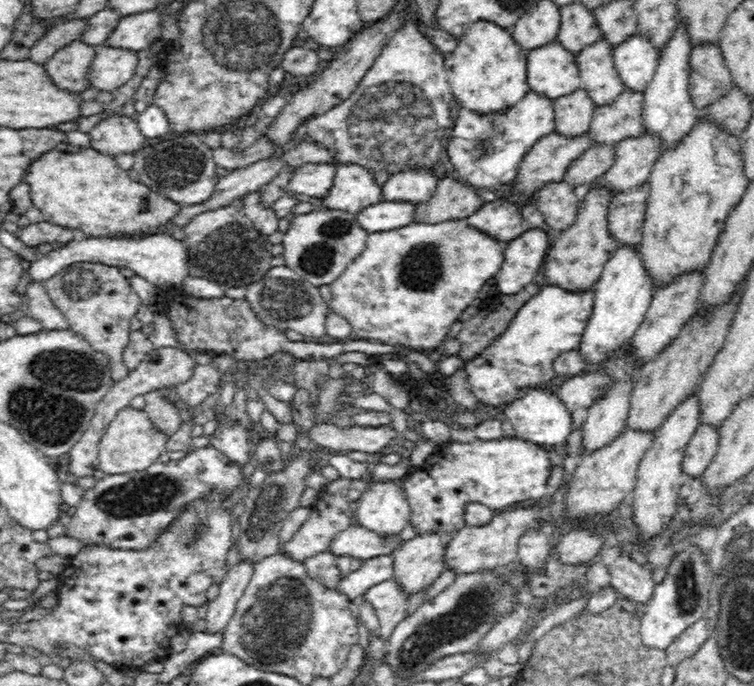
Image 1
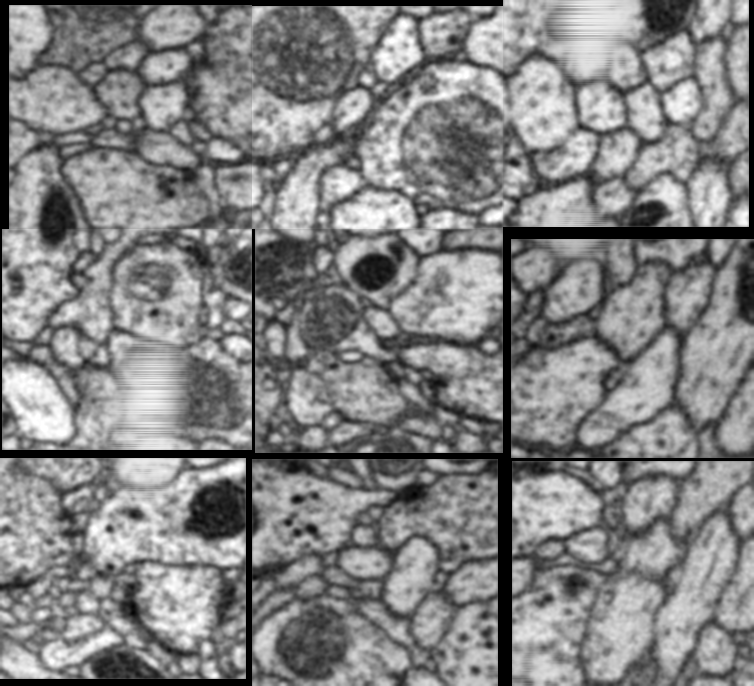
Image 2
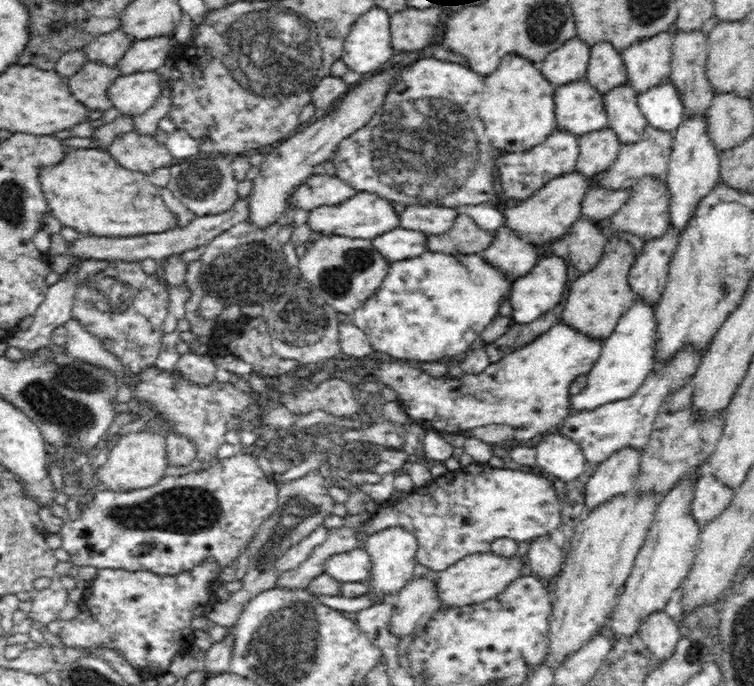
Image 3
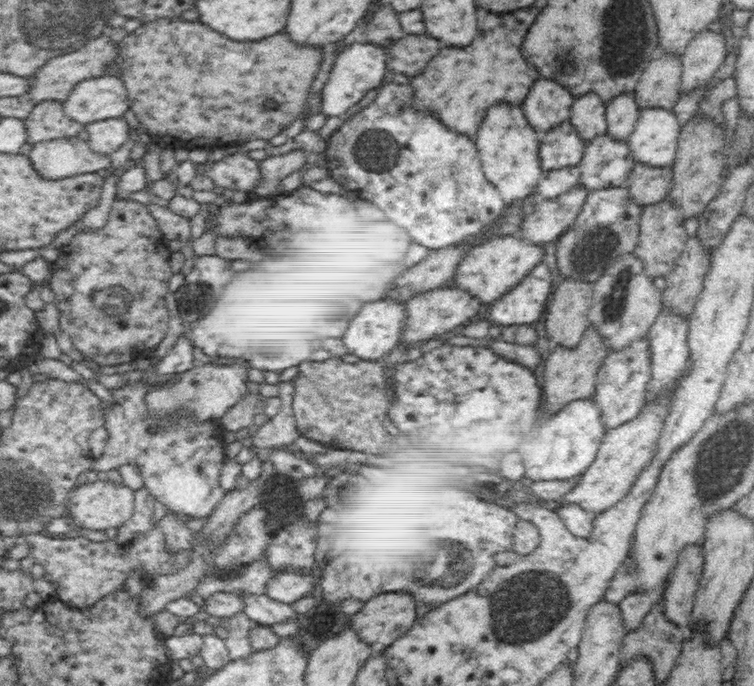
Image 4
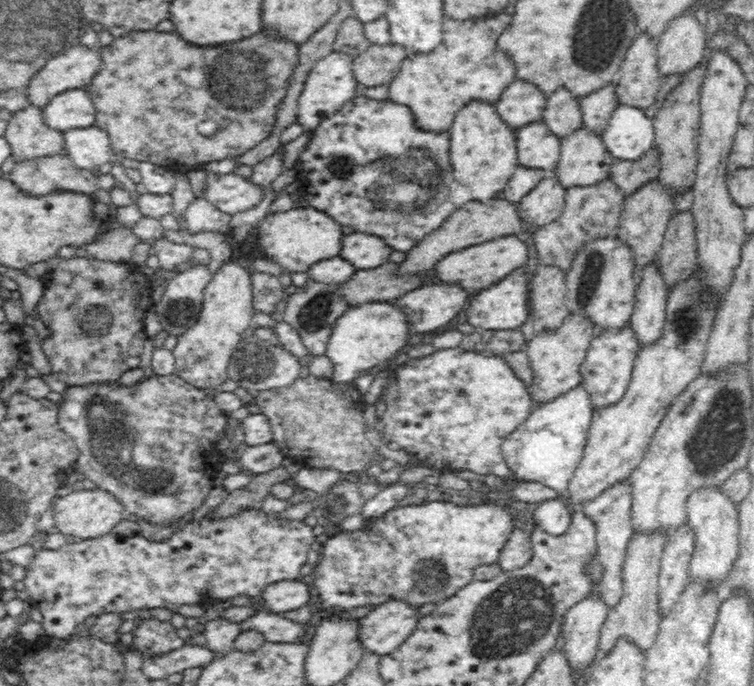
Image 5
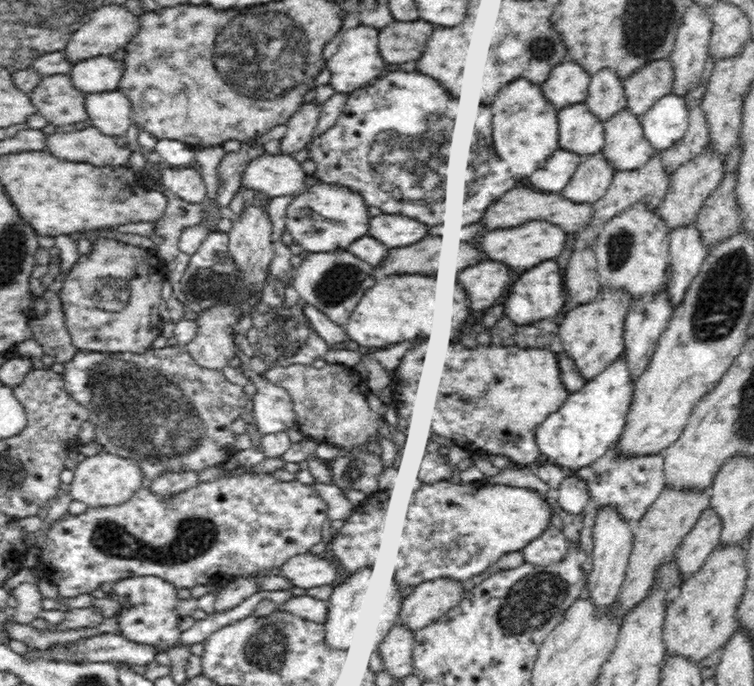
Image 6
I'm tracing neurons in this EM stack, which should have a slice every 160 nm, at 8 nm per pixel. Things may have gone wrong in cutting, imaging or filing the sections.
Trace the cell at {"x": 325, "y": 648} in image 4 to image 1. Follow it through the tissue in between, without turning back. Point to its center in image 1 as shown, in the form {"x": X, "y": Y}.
{"x": 382, "y": 508}

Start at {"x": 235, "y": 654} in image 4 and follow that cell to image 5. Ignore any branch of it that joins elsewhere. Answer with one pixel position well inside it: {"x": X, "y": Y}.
{"x": 220, "y": 634}

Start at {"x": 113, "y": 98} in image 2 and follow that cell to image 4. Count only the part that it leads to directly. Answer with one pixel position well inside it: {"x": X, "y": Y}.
{"x": 47, "y": 122}

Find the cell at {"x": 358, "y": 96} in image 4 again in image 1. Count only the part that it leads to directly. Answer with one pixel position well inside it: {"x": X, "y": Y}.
{"x": 334, "y": 19}

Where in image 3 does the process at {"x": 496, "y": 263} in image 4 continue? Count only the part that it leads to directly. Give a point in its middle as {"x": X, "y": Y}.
{"x": 550, "y": 213}

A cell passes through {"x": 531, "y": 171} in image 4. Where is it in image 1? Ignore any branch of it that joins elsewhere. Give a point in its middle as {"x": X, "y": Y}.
{"x": 488, "y": 73}

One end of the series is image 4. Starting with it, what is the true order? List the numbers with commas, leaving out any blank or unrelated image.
4, 5, 6, 2, 3, 1

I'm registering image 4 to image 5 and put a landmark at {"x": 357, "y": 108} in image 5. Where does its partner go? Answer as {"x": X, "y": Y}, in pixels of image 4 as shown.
{"x": 391, "y": 91}

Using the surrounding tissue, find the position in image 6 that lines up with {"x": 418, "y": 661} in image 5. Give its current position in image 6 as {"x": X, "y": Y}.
{"x": 439, "y": 650}

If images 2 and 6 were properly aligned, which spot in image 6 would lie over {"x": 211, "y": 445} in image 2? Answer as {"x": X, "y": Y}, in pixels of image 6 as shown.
{"x": 168, "y": 457}

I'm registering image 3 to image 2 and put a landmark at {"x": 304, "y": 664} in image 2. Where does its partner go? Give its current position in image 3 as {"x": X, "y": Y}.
{"x": 273, "y": 670}

